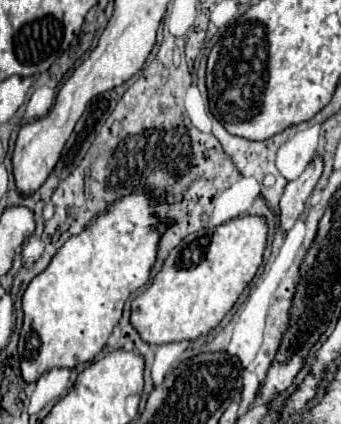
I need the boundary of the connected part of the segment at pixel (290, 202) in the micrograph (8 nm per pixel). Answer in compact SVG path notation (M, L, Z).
M316 156L306 170L300 174L300 178L288 182L288 186L284 188L282 200L280 200L280 228L282 230L290 230L294 226L294 222L298 220L298 216L304 212L306 200L312 194L320 174L322 174L322 156Z

